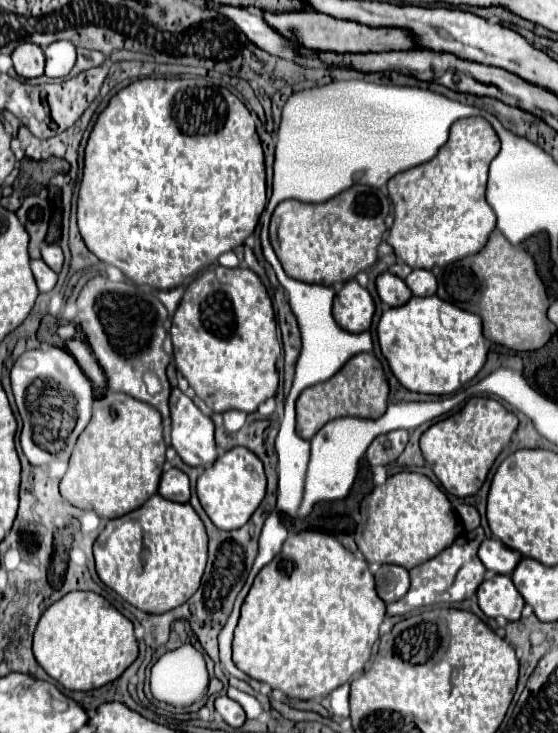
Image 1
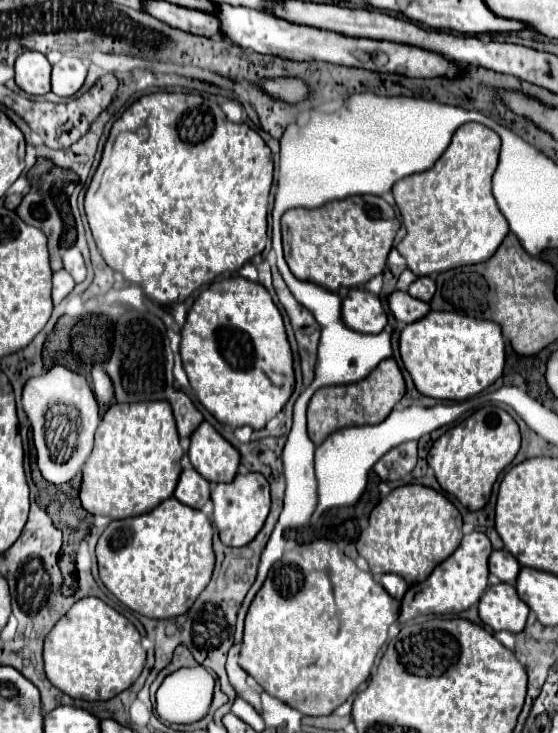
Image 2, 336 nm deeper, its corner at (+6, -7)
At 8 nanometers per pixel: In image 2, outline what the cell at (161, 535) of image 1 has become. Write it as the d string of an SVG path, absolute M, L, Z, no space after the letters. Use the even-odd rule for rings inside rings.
M176 497L166 499L156 509L144 515L112 521L96 545L100 579L126 607L152 619L170 619L184 615L196 597L206 589L214 571L212 525L204 511L182 505Z

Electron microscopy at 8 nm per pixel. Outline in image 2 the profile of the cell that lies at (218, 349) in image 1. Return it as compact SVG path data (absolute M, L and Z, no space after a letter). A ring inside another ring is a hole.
M228 277L220 283L212 283L200 293L192 309L188 311L186 325L182 327L180 355L198 401L220 423L226 423L232 429L244 425L252 429L264 429L264 425L282 411L282 407L294 393L294 361L284 329L284 319L264 285L248 281L244 277Z

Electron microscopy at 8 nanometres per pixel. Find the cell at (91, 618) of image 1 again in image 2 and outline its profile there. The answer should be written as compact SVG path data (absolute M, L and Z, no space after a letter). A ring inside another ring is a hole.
M84 597L48 633L44 641L44 663L50 683L72 699L108 701L140 677L146 651L140 645L140 633L124 615L98 597Z

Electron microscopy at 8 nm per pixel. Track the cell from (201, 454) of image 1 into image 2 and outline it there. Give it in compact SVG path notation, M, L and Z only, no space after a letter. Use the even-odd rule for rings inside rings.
M206 421L192 435L188 457L194 469L212 483L234 481L240 465L240 453Z

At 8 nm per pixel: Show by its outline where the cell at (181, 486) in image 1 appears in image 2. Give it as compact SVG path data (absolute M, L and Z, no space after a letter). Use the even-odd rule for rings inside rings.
M186 469L180 475L174 497L192 509L202 509L210 499L210 483L198 471Z

